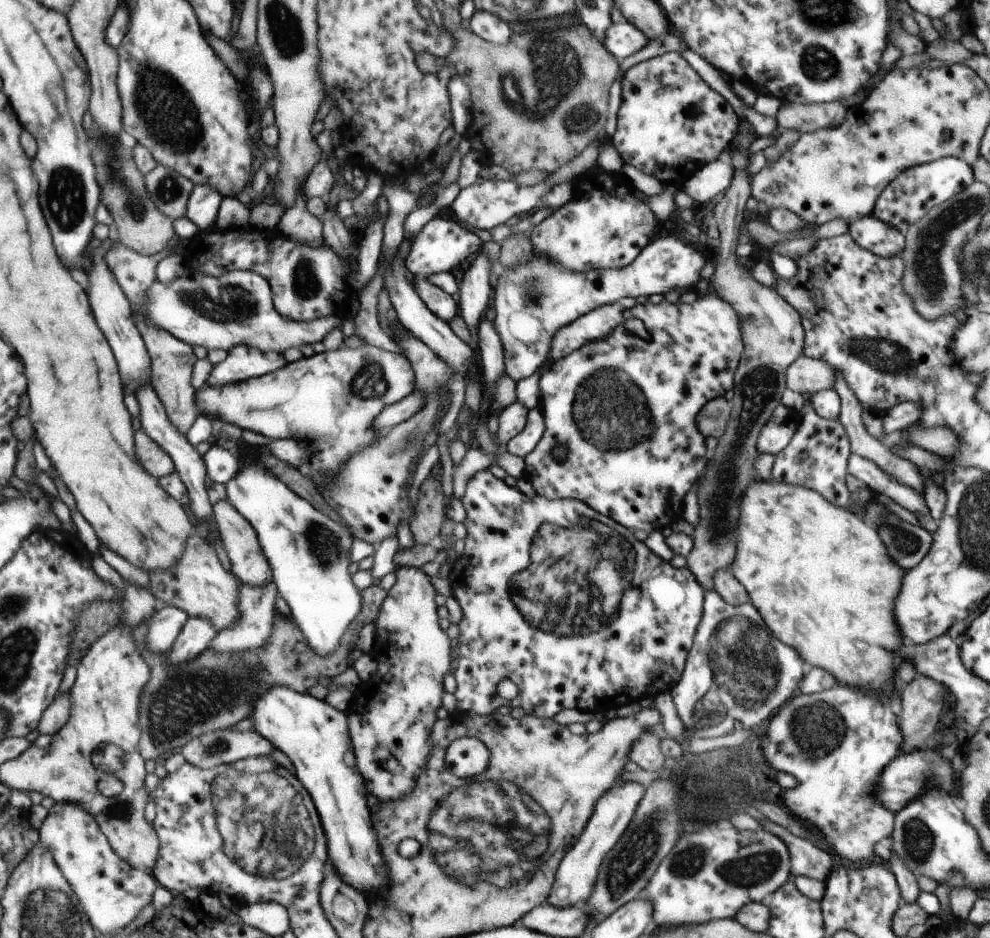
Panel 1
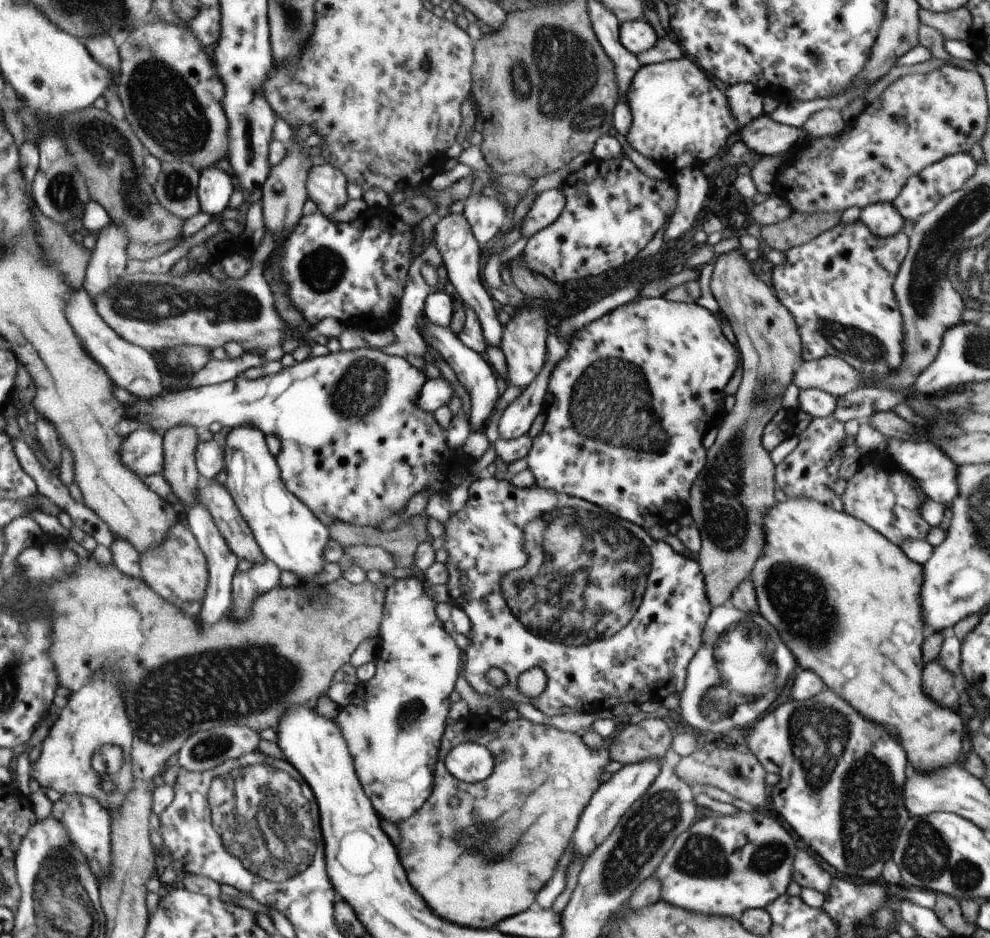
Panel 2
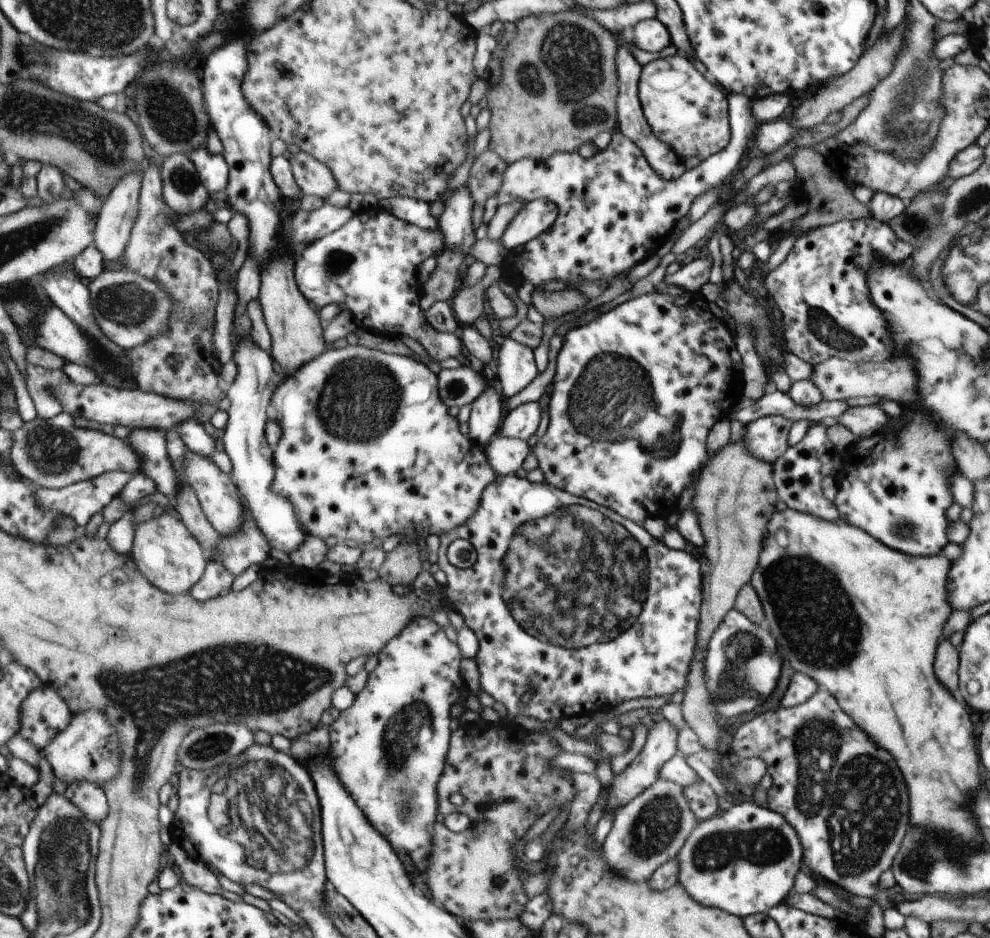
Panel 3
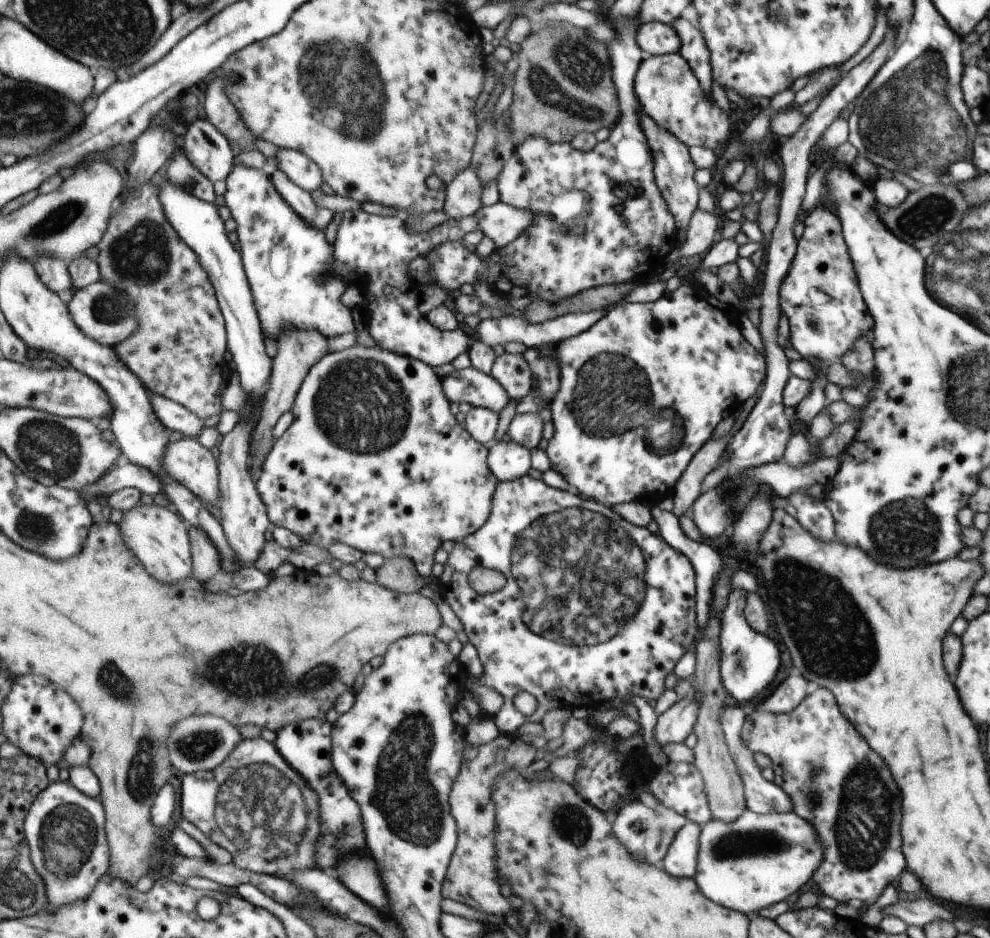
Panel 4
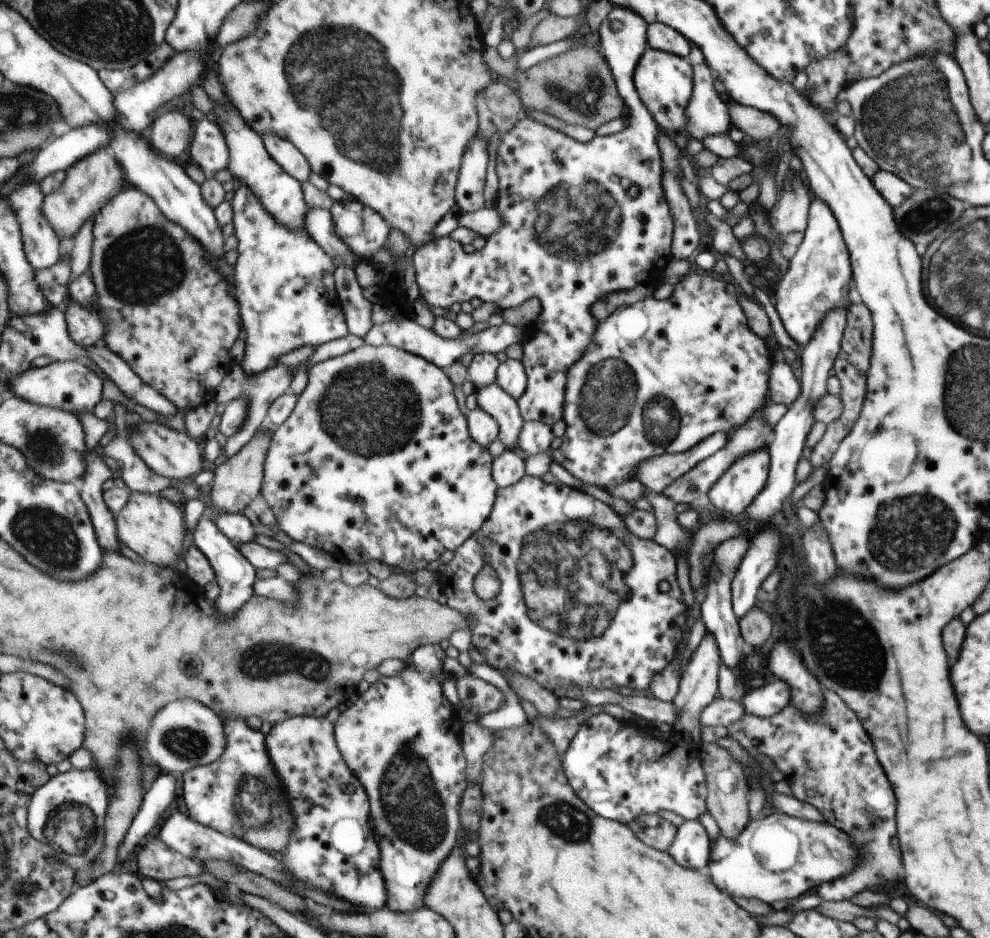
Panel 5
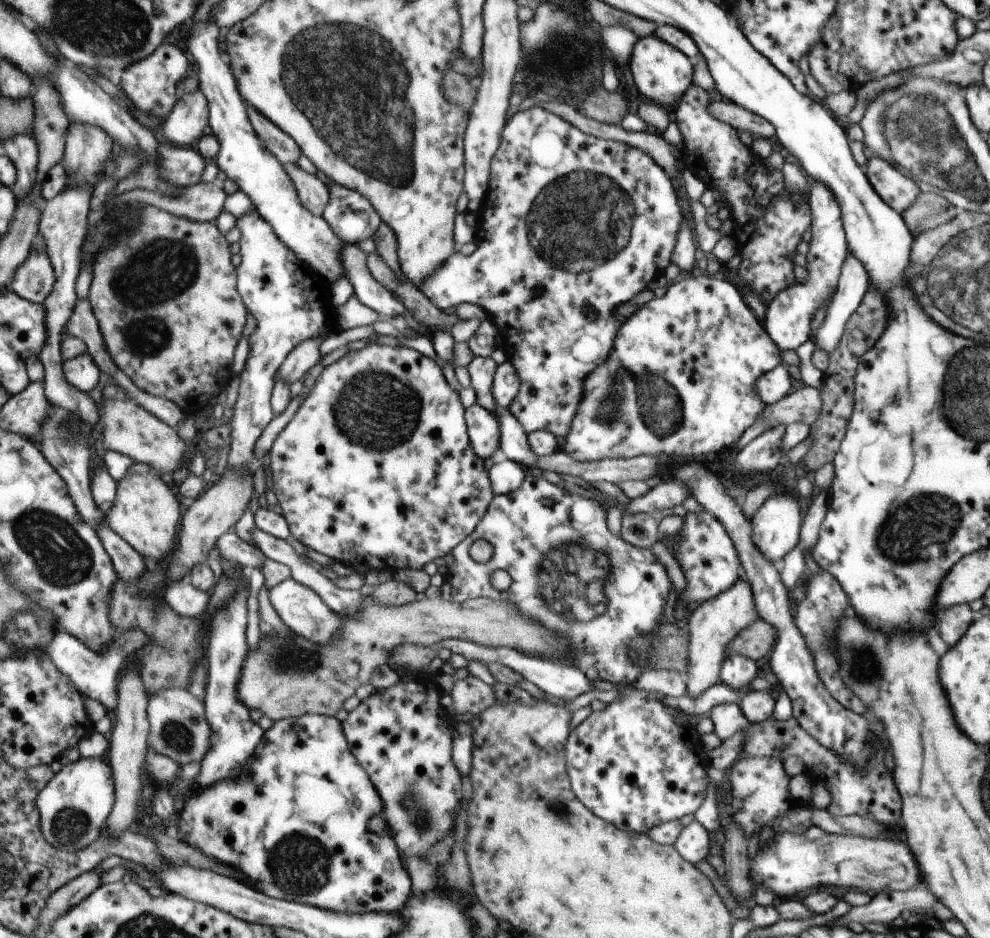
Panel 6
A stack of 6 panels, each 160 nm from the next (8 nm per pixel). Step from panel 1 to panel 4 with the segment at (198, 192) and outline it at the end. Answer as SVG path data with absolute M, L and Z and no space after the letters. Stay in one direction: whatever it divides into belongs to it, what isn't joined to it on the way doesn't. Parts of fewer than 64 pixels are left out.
M197 119L182 139L182 152L213 182L226 181L233 171L234 150L208 119Z

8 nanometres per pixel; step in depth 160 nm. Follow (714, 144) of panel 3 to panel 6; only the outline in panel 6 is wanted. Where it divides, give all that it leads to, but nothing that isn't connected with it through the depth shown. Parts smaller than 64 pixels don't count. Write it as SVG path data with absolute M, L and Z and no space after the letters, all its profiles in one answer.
M654 35L641 37L636 41L627 65L631 71L636 91L648 101L658 105L669 106L678 102L679 106L679 101L687 94L688 88L692 86L693 61Z

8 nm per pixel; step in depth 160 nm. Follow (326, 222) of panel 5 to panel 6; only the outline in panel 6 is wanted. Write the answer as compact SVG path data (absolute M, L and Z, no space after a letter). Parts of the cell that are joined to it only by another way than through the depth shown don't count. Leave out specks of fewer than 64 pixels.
M344 244L341 264L345 268L345 277L352 285L353 295L362 306L373 310L380 319L403 316L405 308L402 303L395 300L387 290L382 290L373 280L366 266L366 255L356 245Z

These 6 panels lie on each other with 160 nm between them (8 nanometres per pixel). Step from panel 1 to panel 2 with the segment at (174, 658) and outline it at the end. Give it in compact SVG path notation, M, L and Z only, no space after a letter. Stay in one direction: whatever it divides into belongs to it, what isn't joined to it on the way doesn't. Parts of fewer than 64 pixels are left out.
M198 500L198 503L190 508L188 514L184 516L184 521L192 529L197 540L200 541L200 547L204 549L205 556L208 559L210 574L208 590L198 621L202 625L212 625L220 621L233 606L232 580L235 576L237 566L239 566L240 558L231 550L228 540L221 534L219 528L217 528L211 511L207 510L207 507L201 500Z

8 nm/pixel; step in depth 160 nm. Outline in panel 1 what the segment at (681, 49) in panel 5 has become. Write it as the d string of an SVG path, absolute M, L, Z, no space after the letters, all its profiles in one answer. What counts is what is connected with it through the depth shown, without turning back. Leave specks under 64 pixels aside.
M625 20L618 23L612 22L606 30L605 36L606 38L601 44L618 59L627 58L627 56L639 52L648 42L648 38L639 32L635 25Z

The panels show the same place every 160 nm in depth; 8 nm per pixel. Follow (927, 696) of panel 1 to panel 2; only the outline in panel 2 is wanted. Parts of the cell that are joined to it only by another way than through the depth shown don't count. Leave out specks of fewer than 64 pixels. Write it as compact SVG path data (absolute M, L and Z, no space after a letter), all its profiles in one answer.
M937 660L925 664L925 694L929 694L933 700L937 700L941 706L947 706L947 708L955 708L959 702L955 677Z

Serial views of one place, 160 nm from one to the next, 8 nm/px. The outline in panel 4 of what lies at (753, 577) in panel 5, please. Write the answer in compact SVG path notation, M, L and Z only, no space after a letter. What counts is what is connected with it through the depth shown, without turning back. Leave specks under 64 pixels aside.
M731 589L725 607L720 615L720 680L724 682L725 692L729 692L732 704L748 703L759 696L771 684L779 670L779 652L769 638L752 630L745 622L743 608L745 592Z

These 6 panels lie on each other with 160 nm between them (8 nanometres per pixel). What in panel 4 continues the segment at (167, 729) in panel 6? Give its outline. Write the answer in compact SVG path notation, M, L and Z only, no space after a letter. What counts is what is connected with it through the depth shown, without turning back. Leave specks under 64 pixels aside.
M211 714L193 715L173 726L167 748L172 765L187 775L215 770L217 766L229 759L233 750L237 750L239 742L243 742L243 734L229 720Z

